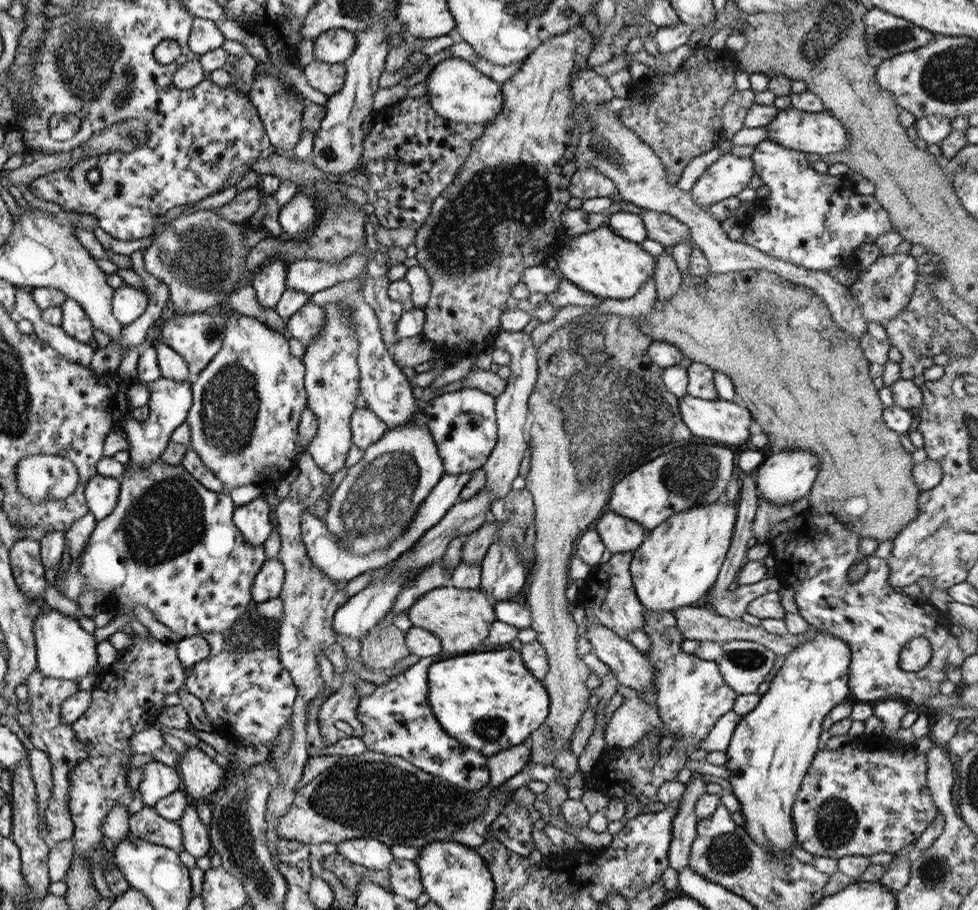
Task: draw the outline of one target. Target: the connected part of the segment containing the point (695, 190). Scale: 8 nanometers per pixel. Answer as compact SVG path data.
M722 153L698 176L689 191L690 198L697 206L706 209L720 200L735 197L747 188L753 172L751 158Z

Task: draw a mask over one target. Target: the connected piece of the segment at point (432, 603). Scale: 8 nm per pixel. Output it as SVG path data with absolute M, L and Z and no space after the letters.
M443 586L427 591L409 608L409 622L412 626L427 630L440 640L443 652L471 652L487 638L489 625L496 620L493 604L487 600L485 593L477 589L458 589Z

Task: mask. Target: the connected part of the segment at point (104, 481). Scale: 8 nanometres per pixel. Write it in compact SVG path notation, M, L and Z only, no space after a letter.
M95 474L84 487L84 497L89 513L95 520L111 514L119 494L118 479Z

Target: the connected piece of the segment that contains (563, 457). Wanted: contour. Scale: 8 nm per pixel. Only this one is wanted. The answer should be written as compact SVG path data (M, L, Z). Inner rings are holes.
M592 309L589 313L576 316L560 327L561 328L553 332L549 338L545 340L545 343L541 344L538 348L537 356L535 356L535 361L537 361L537 378L535 378L535 384L533 384L533 388L531 388L531 394L529 394L529 400L527 400L526 404L528 412L527 419L531 421L531 424L528 430L529 441L527 441L530 456L529 470L527 476L524 478L526 483L524 488L531 493L531 498L533 499L534 530L536 536L534 540L534 550L536 554L535 560L532 563L531 572L529 572L531 582L529 582L529 586L527 586L529 589L527 590L525 600L527 601L527 608L529 608L528 610L530 612L530 628L535 630L536 639L543 645L545 656L547 657L548 671L544 680L540 681L540 684L545 688L548 695L549 713L538 729L530 734L528 744L530 751L529 761L543 766L552 766L554 764L553 761L555 761L555 758L558 756L557 750L561 753L562 751L570 749L569 744L573 737L573 730L577 727L582 713L588 706L588 698L590 697L590 692L584 684L589 671L587 666L575 653L575 646L577 646L577 624L575 624L573 617L571 617L570 603L565 598L565 589L571 581L567 575L567 568L570 560L569 554L573 552L573 546L580 533L590 528L596 518L599 518L606 509L607 500L610 498L613 484L621 480L629 470L643 466L645 462L657 458L657 456L663 454L663 452L669 452L669 450L673 448L673 444L677 444L679 440L681 440L681 446L683 446L693 435L687 426L685 426L685 423L681 421L679 401L677 401L678 398L669 393L669 391L665 389L663 382L661 382L662 368L653 364L647 355L646 351L653 341L640 332L633 318L615 314L605 315L603 312L600 312L600 310Z

